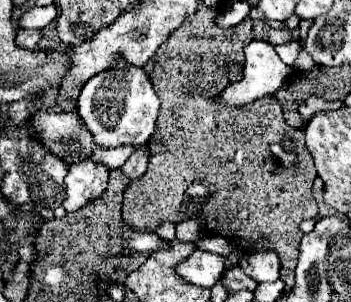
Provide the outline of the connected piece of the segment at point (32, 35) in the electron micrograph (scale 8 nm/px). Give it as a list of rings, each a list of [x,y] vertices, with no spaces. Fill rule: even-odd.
[[[18,30],[18,32],[16,32],[16,44],[18,44],[20,48],[32,50],[32,48],[36,48],[38,40],[42,38],[42,32],[44,32],[44,30]]]

